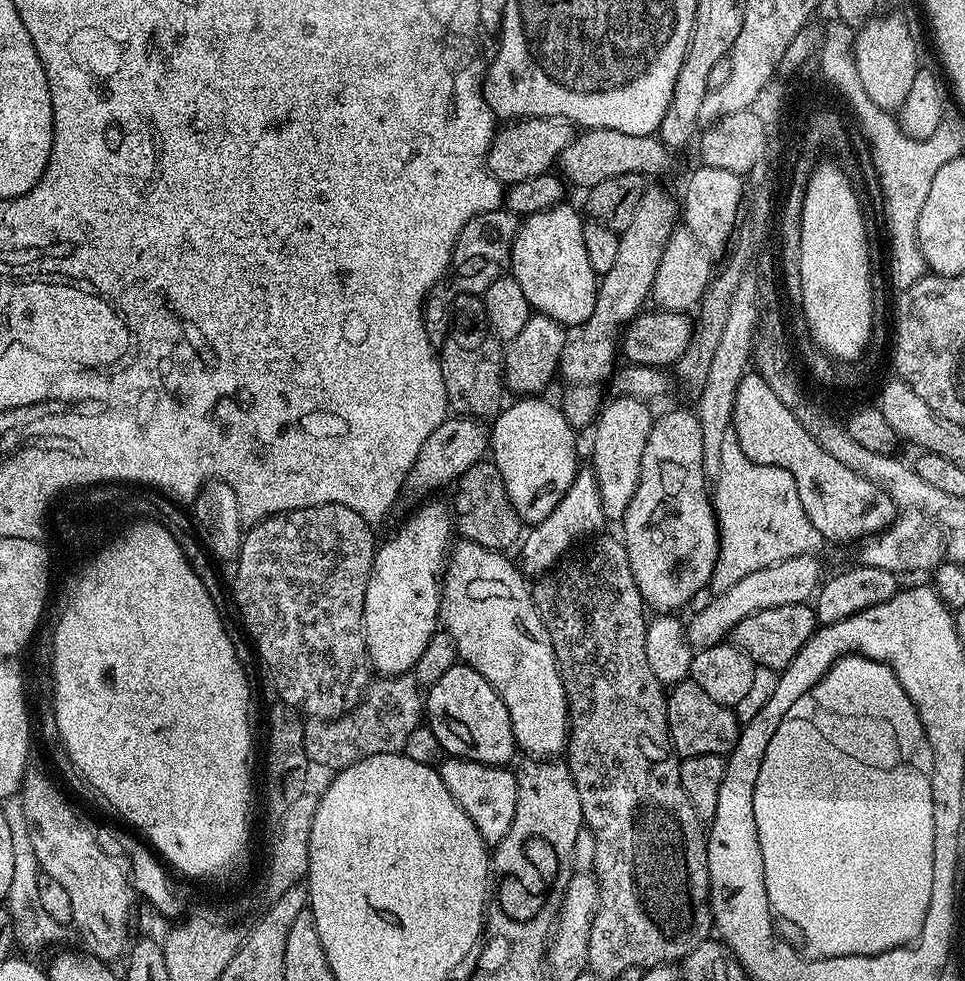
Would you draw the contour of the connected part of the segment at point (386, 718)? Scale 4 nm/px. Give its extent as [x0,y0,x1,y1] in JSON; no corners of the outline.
[303,673,424,772]

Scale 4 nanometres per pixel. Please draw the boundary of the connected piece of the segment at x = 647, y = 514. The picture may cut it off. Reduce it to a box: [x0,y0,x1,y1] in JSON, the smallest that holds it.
[622,408,720,614]

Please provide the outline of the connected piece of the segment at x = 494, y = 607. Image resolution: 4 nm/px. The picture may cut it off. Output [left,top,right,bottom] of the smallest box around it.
[440,539,568,758]

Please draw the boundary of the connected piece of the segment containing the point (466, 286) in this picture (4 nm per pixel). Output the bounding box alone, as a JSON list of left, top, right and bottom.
[446,206,521,297]

